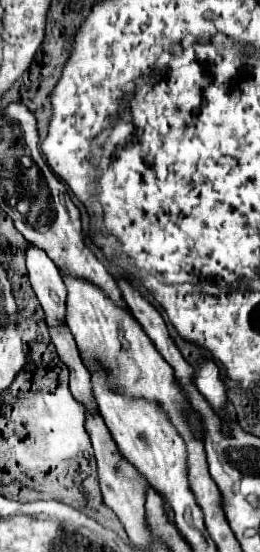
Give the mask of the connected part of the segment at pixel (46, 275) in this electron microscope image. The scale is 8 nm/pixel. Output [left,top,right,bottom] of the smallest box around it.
[26,247,66,325]

